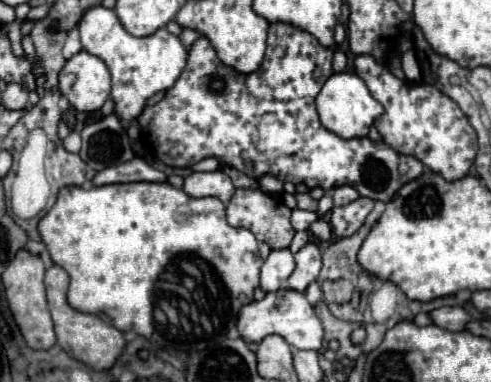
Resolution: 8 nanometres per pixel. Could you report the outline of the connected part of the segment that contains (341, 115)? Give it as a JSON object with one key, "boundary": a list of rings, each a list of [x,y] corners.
{"boundary":[[[339,72],[339,74],[333,74],[317,94],[317,112],[319,112],[321,124],[329,132],[337,134],[343,140],[351,140],[351,138],[363,138],[369,134],[369,128],[375,122],[375,118],[383,114],[383,106],[369,94],[365,82],[357,74]]]}

